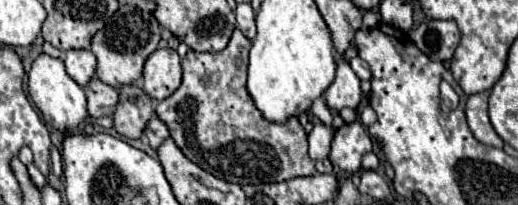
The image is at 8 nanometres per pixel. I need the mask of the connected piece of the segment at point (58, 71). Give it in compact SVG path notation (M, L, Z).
M39 55L29 71L29 95L33 103L39 107L45 123L55 127L61 133L73 133L79 129L83 121L89 119L87 113L87 99L85 99L85 89L77 85L65 71L65 65L61 59L49 57L49 55Z

